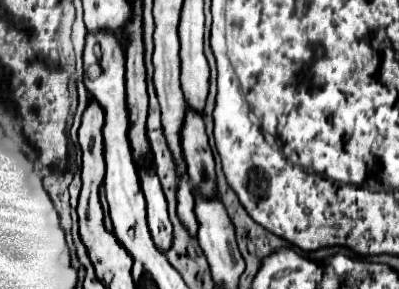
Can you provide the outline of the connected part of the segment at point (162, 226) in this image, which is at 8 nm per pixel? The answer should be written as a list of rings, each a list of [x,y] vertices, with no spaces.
[[[138,169],[142,191],[148,203],[148,227],[156,249],[166,253],[172,247],[172,223],[168,219],[166,199],[154,169]]]

